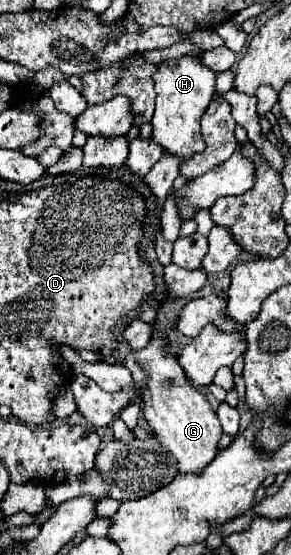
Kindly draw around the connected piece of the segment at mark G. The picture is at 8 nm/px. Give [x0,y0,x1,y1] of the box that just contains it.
[124,336,222,474]

